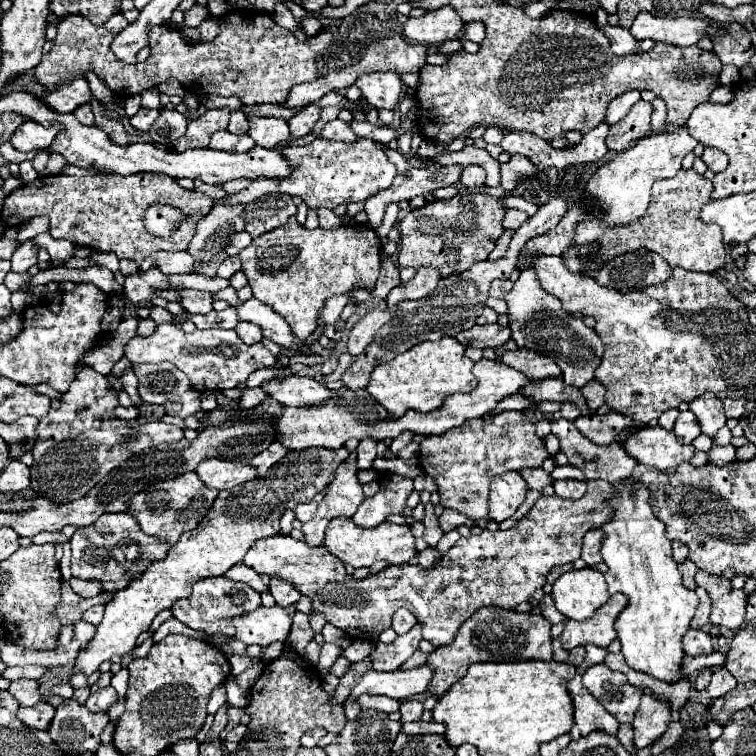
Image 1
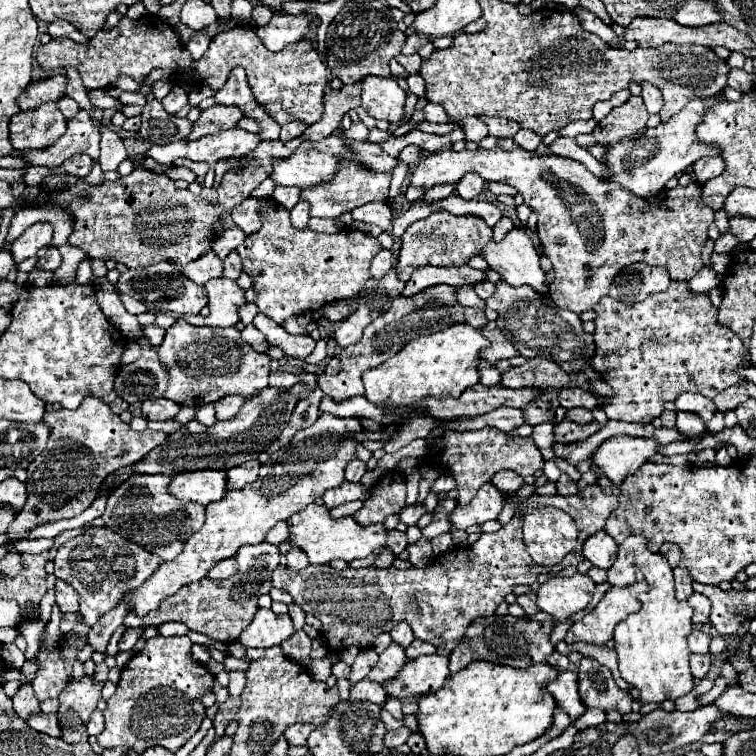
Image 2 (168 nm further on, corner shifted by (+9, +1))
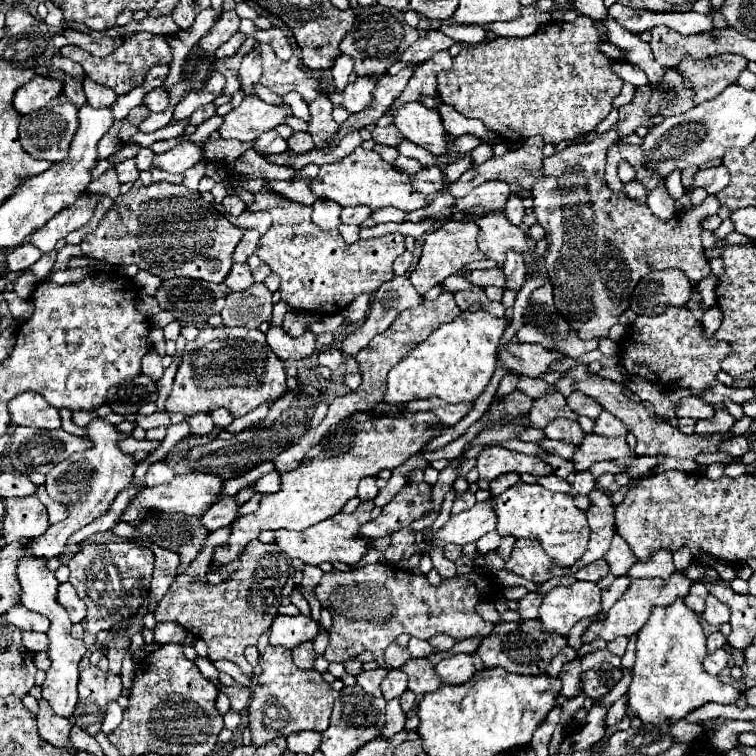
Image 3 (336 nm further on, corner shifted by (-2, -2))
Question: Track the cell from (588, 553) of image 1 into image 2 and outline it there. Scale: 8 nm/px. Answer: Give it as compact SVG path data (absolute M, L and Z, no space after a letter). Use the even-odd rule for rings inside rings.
M601 530L601 532L593 534L593 538L587 538L587 542L583 546L583 554L593 566L609 570L613 566L613 562L617 560L615 540L607 532Z

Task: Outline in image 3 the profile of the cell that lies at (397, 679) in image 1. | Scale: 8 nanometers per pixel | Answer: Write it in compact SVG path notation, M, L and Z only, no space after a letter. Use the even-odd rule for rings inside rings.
M460 653L460 655L454 655L450 659L444 659L434 669L436 669L438 677L442 679L442 683L452 683L452 685L466 683L476 673L476 669L472 665L472 657L466 655L466 653Z

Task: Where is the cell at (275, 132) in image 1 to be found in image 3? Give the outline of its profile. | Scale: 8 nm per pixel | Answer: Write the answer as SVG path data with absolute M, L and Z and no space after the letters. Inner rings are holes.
M250 51L240 65L240 91L244 93L244 97L254 97L256 95L256 87L262 75L262 59L256 51Z

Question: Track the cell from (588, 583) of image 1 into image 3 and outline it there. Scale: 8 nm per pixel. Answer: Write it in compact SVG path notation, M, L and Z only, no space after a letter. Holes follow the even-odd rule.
M576 581L572 587L554 587L544 595L540 621L544 631L566 637L580 619L594 617L600 609L600 587L590 581Z

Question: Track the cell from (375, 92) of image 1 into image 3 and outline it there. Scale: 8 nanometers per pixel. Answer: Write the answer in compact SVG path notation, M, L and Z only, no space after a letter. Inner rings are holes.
M412 101L396 109L392 119L396 129L400 129L400 133L412 143L424 147L434 155L448 153L446 131L436 109L426 109L420 101Z

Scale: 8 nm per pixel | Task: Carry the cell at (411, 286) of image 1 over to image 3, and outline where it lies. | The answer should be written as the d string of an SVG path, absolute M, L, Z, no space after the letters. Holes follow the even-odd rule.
M494 267L494 269L484 269L484 271L466 271L464 279L476 287L488 287L488 285L496 285L496 287L504 287L504 273L502 269Z

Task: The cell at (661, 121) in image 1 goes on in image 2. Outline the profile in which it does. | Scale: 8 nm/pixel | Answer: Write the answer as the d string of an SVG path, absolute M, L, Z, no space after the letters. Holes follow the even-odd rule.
M645 82L645 84L641 84L641 86L643 86L641 96L643 96L643 100L645 100L645 106L647 106L649 114L659 114L661 106L663 106L663 98L661 98L659 88L653 86L653 84L649 84L649 82Z

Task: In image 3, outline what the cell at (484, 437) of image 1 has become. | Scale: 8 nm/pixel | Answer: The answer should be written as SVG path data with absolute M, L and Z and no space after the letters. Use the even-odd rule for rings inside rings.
M486 445L476 457L476 469L480 473L478 487L488 489L490 481L504 473L530 473L530 475L550 475L552 467L544 463L538 455L524 455L518 451L504 449L502 445Z

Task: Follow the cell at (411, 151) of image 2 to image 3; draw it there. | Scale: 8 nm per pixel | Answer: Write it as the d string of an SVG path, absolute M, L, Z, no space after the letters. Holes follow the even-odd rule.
M398 155L394 167L400 169L400 171L406 171L406 173L416 173L416 171L420 171L422 165L420 165L416 159L410 159L410 157L404 157L404 155Z

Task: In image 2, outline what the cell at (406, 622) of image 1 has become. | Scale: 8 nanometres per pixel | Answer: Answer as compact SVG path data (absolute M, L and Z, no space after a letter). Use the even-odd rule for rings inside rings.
M401 622L401 624L397 624L391 632L391 638L393 638L393 642L397 642L399 646L403 646L403 648L407 648L411 642L413 642L413 632L409 630L409 626L405 624L405 622Z

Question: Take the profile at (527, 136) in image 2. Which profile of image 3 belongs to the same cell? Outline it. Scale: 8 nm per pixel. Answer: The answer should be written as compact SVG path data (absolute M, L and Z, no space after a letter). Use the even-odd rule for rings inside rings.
M528 137L516 151L508 151L502 157L492 157L486 163L478 165L470 173L464 173L456 183L450 183L446 189L454 197L464 197L470 189L478 187L484 181L498 179L506 183L516 183L520 189L530 191L534 179L540 175L542 157L544 157L544 139Z

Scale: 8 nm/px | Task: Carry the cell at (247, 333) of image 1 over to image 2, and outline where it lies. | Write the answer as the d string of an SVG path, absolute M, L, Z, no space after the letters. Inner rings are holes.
M249 324L249 326L241 332L241 336L243 336L245 342L249 342L257 352L267 352L267 350L271 348L271 344L265 340L265 336L263 336L253 324Z

